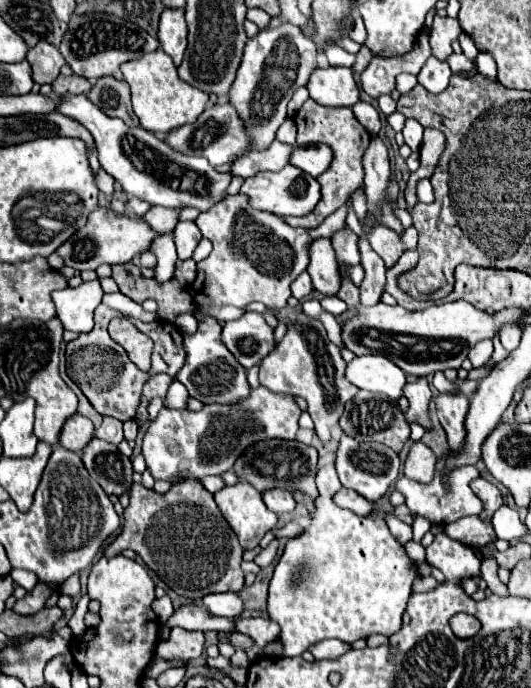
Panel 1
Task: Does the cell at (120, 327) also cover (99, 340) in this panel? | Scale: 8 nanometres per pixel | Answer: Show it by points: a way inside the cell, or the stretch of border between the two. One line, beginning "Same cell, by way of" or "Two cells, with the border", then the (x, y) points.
Two cells, with the border (121, 316), (110, 321), (108, 327), (110, 337), (125, 349), (130, 361), (133, 361), (139, 370), (148, 375)

